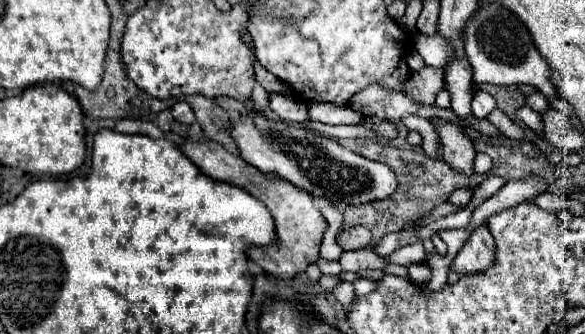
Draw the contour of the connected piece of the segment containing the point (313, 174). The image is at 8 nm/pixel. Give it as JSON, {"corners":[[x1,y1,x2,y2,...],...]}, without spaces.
{"corners":[[257,115,253,119,241,117,239,121,233,121,231,133,241,149,241,157,247,159,247,163,255,165,263,173,273,173,295,187,313,193,315,197,325,197,331,203,373,203,391,197,399,189,395,173,385,163,361,157,329,137,309,133,305,127,295,127,291,123,271,121]]}

